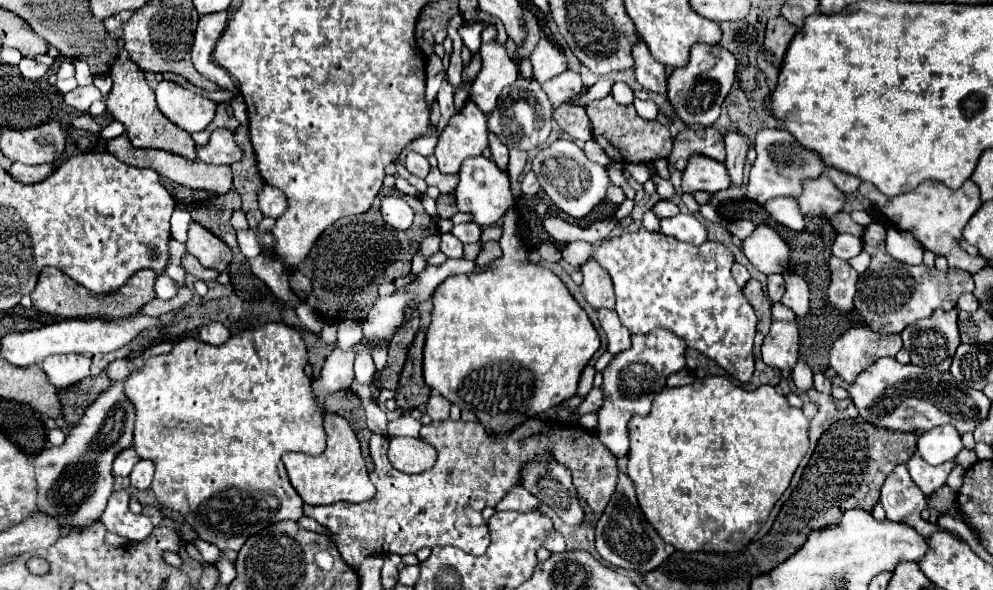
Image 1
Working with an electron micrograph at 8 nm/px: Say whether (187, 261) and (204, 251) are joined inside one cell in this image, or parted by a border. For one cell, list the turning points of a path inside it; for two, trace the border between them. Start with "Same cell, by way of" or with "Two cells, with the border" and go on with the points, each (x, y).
Two cells, with the border (187, 253), (195, 256), (202, 266), (217, 270), (219, 273)

